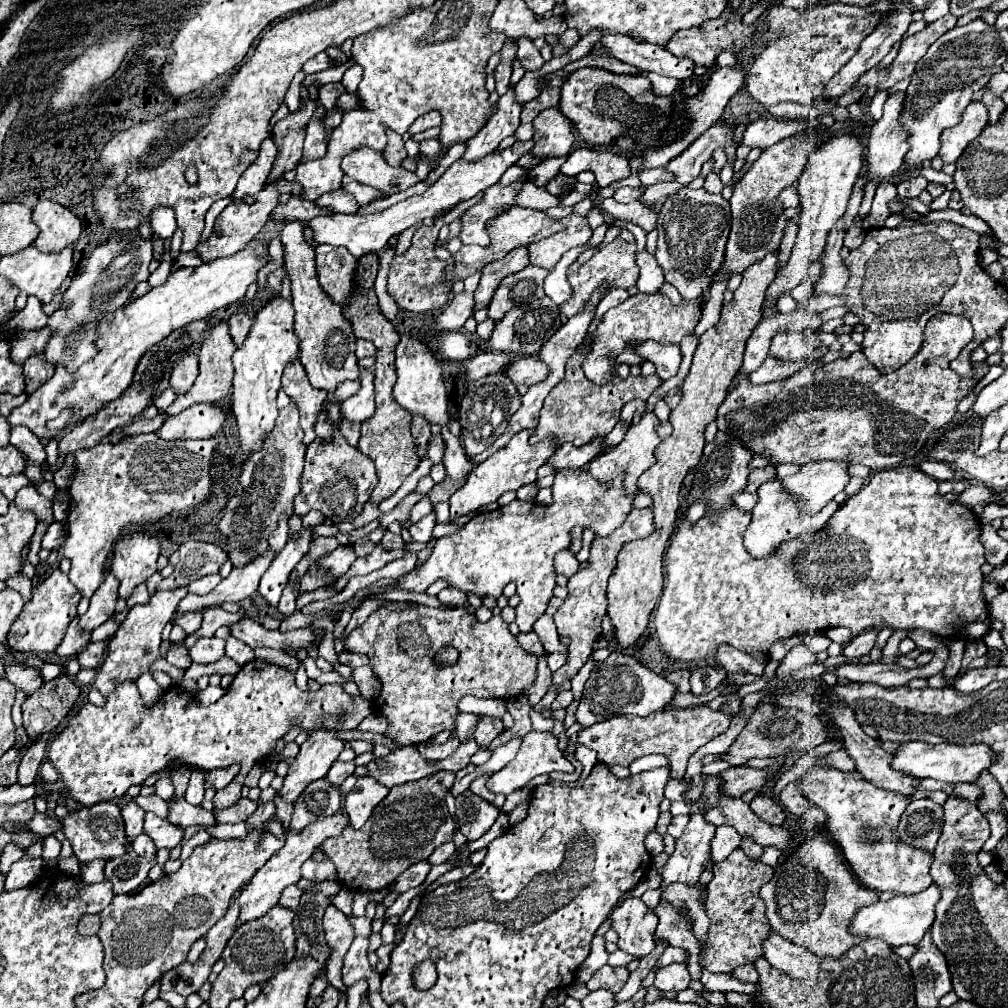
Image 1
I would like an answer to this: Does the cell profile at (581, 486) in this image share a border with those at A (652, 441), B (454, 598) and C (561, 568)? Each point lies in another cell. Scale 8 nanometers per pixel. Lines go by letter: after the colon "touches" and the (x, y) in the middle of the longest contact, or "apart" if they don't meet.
A: touches (611, 479)
B: touches (458, 588)
C: touches (554, 558)

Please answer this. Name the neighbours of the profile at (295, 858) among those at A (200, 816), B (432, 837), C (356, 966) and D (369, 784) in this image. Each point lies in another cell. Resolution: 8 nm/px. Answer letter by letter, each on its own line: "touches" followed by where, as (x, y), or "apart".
A: apart
B: touches (332, 836)
C: apart
D: touches (347, 815)

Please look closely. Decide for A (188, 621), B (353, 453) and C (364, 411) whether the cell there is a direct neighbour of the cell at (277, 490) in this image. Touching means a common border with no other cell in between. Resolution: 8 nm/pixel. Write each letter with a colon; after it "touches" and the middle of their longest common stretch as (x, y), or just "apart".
A: apart
B: touches (299, 481)
C: apart

